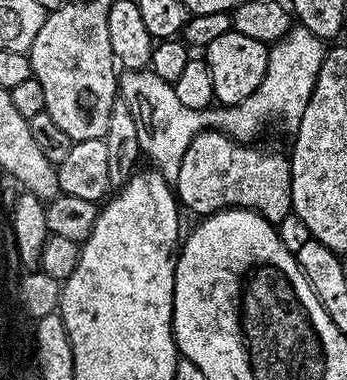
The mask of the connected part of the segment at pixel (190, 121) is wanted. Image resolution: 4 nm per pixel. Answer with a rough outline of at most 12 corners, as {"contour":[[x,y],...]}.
{"contour":[[294,26],[239,104],[188,110],[149,68],[119,75],[143,157],[175,180],[188,142],[297,129],[327,49]]}

